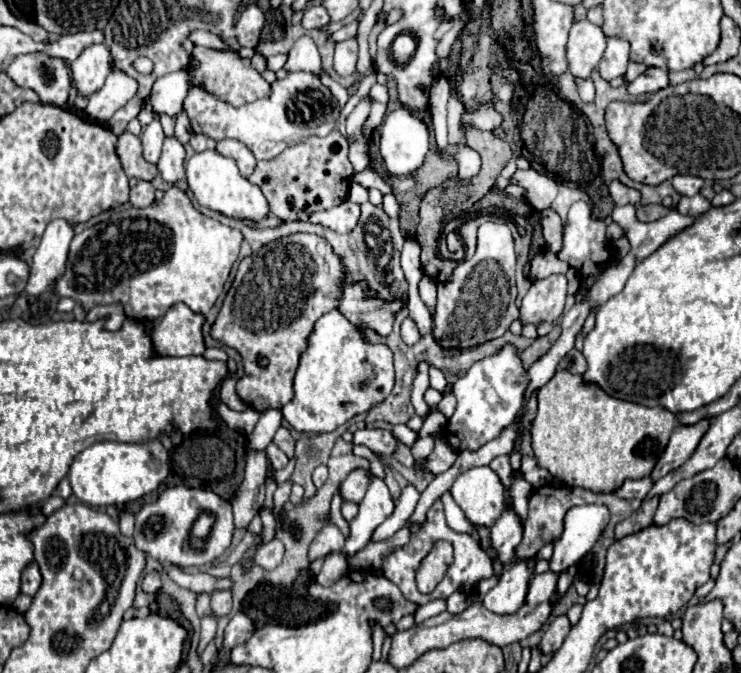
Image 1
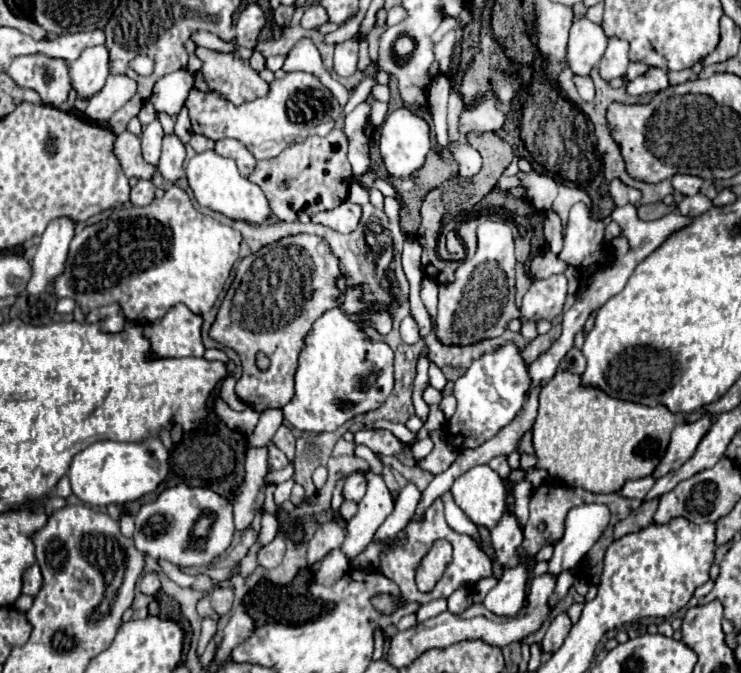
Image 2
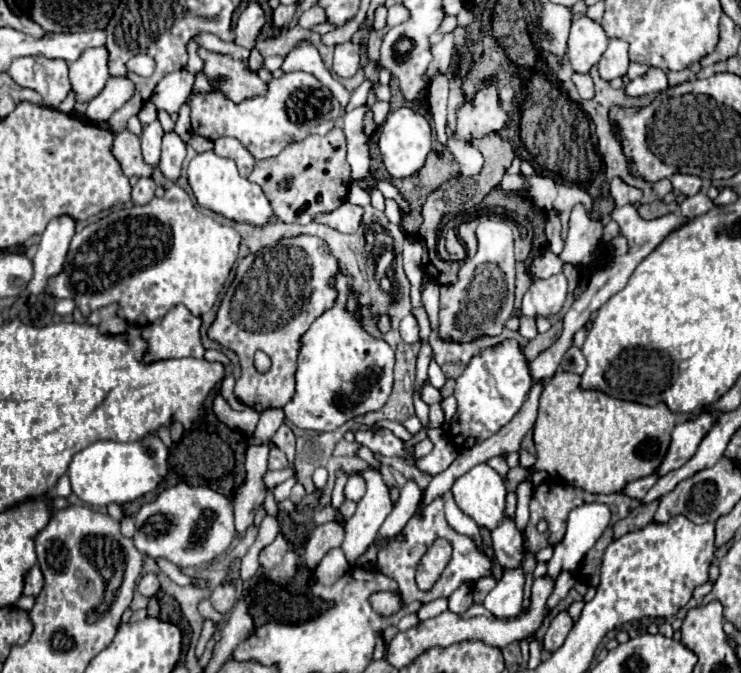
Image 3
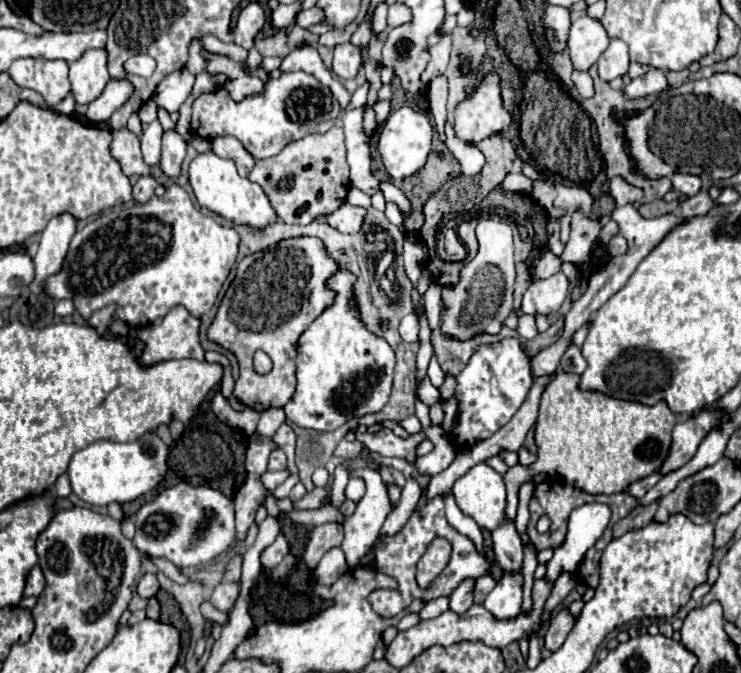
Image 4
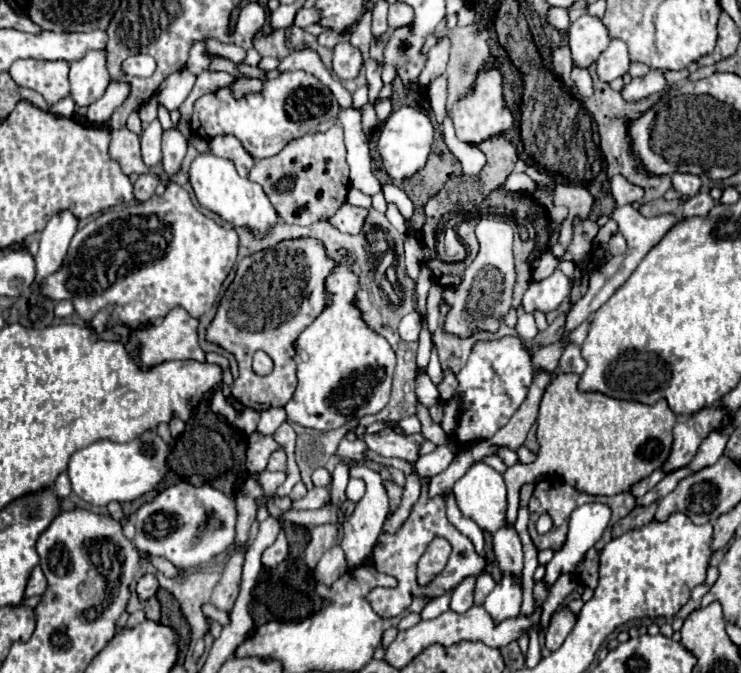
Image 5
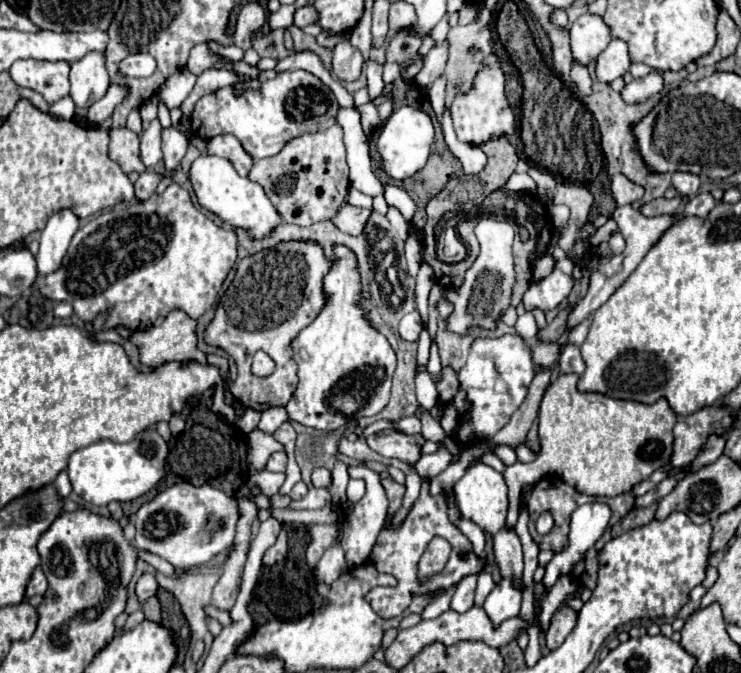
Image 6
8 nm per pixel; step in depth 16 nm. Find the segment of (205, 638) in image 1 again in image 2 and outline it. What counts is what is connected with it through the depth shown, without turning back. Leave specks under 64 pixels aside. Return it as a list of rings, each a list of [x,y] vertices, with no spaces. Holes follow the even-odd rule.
[[[204,618],[202,620],[202,634],[200,634],[200,642],[198,642],[198,654],[204,652],[206,644],[214,638],[216,634],[216,620],[214,618]]]

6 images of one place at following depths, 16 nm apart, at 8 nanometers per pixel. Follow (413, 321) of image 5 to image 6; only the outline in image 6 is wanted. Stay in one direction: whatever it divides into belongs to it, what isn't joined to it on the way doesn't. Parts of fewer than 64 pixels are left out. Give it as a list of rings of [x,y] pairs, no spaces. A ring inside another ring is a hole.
[[[418,310],[406,314],[406,316],[400,320],[400,336],[402,336],[404,340],[416,342],[420,330],[422,330],[422,318],[420,318]]]

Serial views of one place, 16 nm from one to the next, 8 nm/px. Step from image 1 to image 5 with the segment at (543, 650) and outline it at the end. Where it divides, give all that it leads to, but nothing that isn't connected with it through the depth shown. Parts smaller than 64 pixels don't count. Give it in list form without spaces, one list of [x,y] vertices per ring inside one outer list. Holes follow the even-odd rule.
[[[562,608],[560,612],[556,612],[550,620],[550,626],[546,630],[546,648],[548,650],[556,650],[560,648],[560,644],[566,640],[566,636],[570,634],[570,630],[574,628],[576,624],[576,616],[568,610],[568,608]]]

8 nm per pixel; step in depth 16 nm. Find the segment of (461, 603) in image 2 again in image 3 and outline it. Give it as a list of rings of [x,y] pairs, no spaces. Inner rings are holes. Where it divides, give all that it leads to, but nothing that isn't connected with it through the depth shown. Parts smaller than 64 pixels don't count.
[[[466,582],[458,590],[454,590],[452,596],[448,598],[448,610],[454,614],[462,614],[470,606],[472,606],[472,584]]]

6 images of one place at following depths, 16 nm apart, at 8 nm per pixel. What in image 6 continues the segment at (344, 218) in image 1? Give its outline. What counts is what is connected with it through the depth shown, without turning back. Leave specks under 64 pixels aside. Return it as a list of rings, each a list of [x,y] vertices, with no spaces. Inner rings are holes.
[[[344,204],[332,218],[332,224],[352,236],[358,236],[364,228],[364,220],[368,220],[368,210],[364,208],[356,208],[350,204]]]

